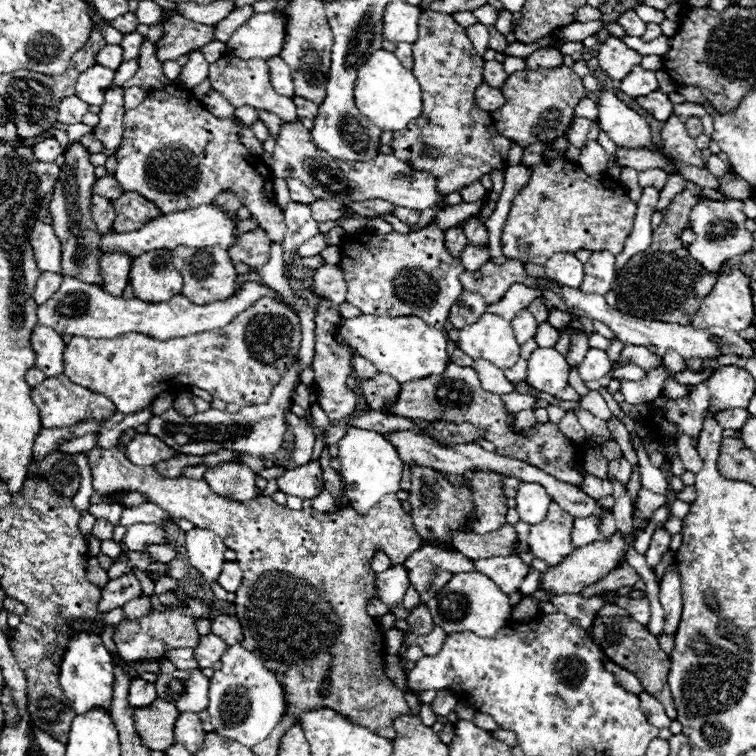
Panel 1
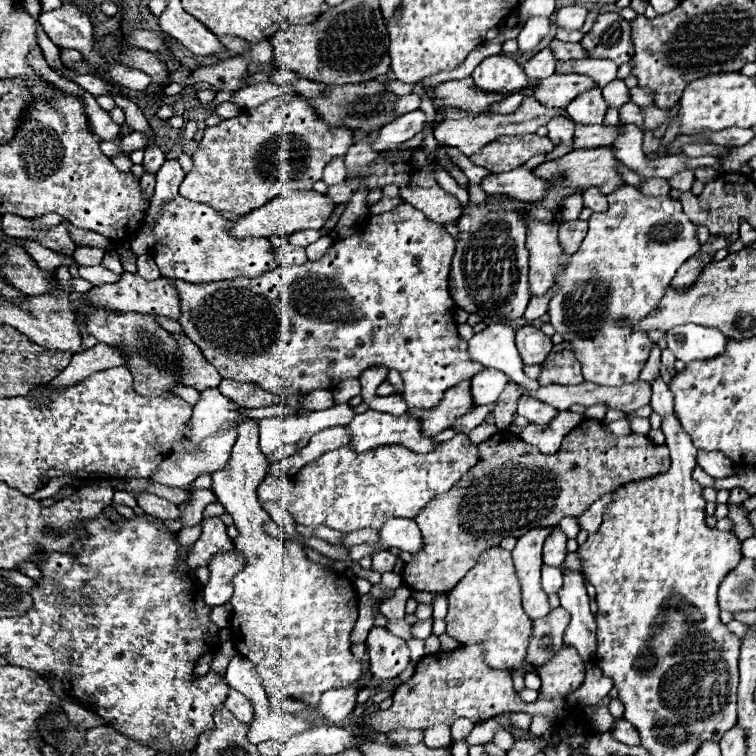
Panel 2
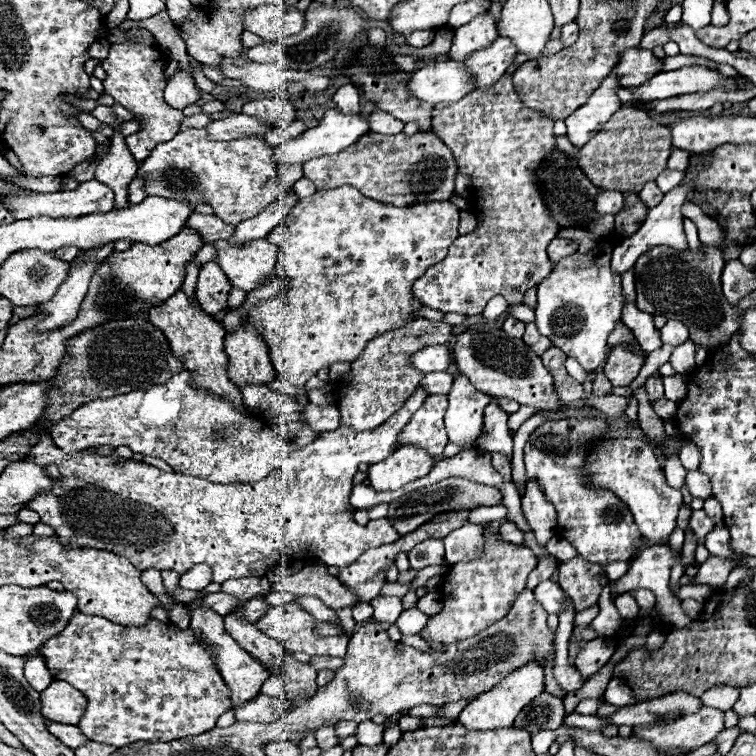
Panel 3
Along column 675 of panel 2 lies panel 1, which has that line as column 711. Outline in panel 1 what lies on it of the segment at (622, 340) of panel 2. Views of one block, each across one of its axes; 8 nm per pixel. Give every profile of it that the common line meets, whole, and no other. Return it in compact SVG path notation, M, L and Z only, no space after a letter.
M704 198L690 210L688 220L690 220L688 228L696 236L694 242L686 246L688 254L696 262L700 262L708 272L716 272L716 270L720 270L722 264L726 264L726 260L752 250L754 238L752 238L752 232L748 232L744 228L746 214L742 210L742 200L710 200L710 198Z

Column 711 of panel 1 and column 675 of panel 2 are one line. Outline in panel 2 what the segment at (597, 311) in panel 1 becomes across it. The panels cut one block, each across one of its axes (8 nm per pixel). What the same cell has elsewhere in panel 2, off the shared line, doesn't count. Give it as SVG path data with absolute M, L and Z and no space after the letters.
M682 324L666 332L668 348L674 352L674 356L682 362L694 362L694 360L708 360L716 354L724 352L724 346L728 338L720 334L718 330L704 328L698 324Z

